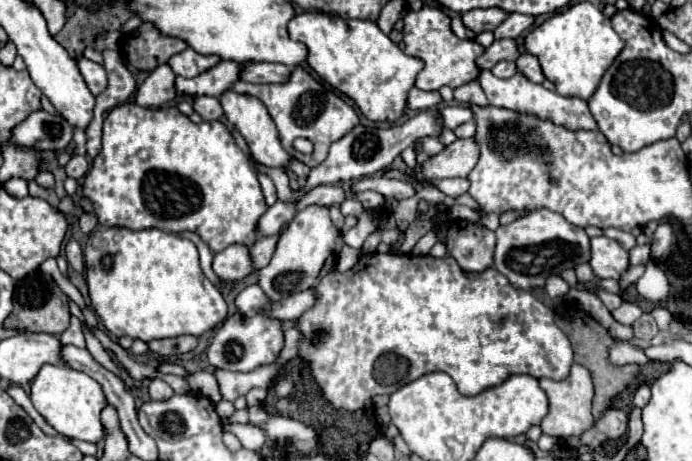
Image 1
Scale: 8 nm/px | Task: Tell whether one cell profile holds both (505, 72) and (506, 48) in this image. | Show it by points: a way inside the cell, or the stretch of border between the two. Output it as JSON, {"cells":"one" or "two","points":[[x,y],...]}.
{"cells":"two","points":[[491,70],[497,63],[499,63],[499,61],[507,60],[515,62]]}

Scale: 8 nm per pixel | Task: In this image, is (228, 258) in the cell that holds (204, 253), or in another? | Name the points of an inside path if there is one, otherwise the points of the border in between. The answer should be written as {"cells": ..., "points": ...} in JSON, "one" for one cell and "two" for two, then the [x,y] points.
{"cells":"two","points":[[215,253],[215,258],[213,259],[213,271],[226,284]]}

